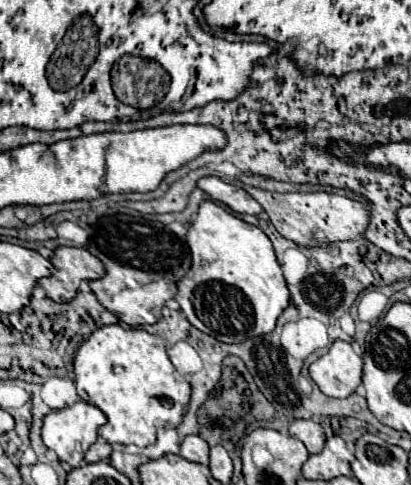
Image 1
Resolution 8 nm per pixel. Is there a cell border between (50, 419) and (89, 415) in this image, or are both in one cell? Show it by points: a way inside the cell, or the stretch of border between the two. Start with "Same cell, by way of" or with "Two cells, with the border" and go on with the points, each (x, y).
Same cell, by way of (86, 421)

